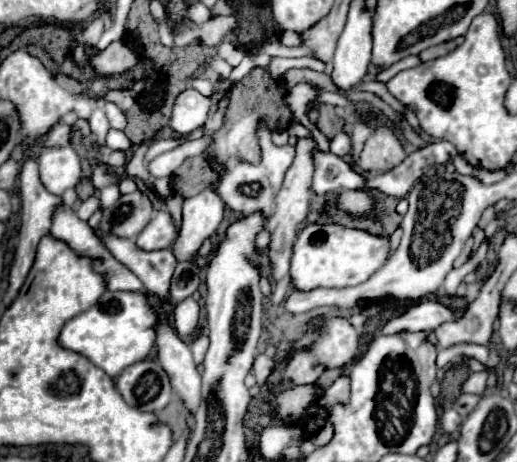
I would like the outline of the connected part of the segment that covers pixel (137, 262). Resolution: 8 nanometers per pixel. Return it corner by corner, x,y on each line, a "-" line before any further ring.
101,235
107,249
113,253
117,261
121,261
125,267
129,267
143,283
145,287
155,293
159,299
169,297
169,285
171,275
177,265
175,255
169,249
161,251
141,251
137,249
133,239
117,239
111,235

